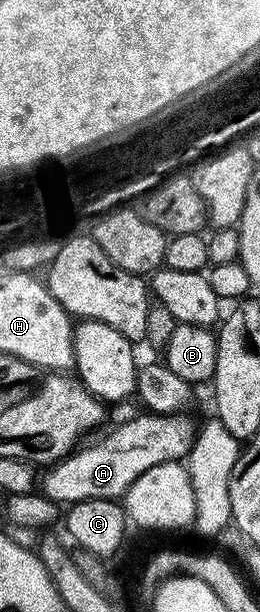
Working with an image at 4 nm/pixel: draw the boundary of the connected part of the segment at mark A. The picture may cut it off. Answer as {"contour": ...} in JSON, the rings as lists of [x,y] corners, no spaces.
{"contour":[[[143,413],[113,430],[105,429],[105,434],[97,442],[92,442],[89,446],[81,445],[55,463],[45,480],[42,480],[44,496],[57,504],[73,504],[94,498],[120,500],[135,478],[148,468],[164,461],[180,462],[187,459],[198,431],[196,426],[192,427],[187,413]]]}

